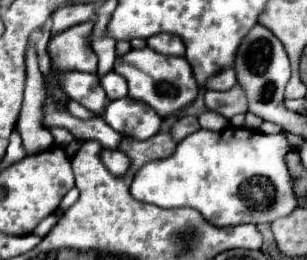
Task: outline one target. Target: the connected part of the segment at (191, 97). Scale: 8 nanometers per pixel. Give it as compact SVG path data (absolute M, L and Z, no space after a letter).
M148 46L142 50L130 50L126 56L118 58L114 70L126 78L130 86L130 98L148 104L150 108L154 108L154 112L160 114L160 118L176 114L178 110L192 104L198 96L198 84L192 68L188 66L188 60L176 56L162 56Z

